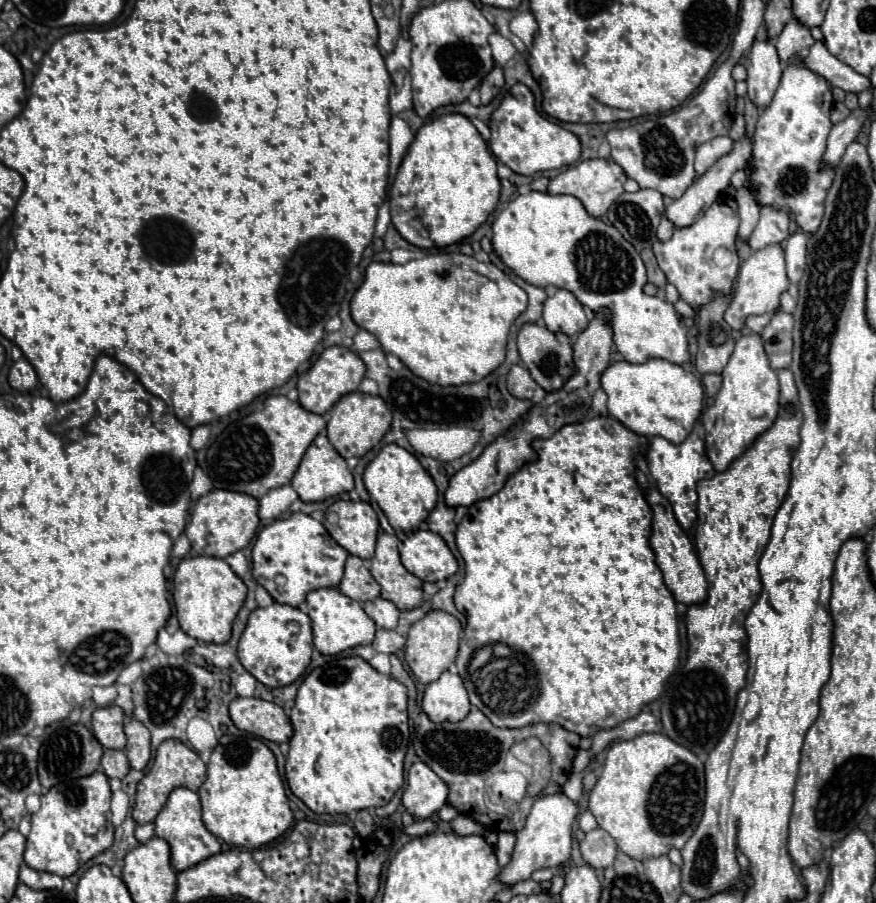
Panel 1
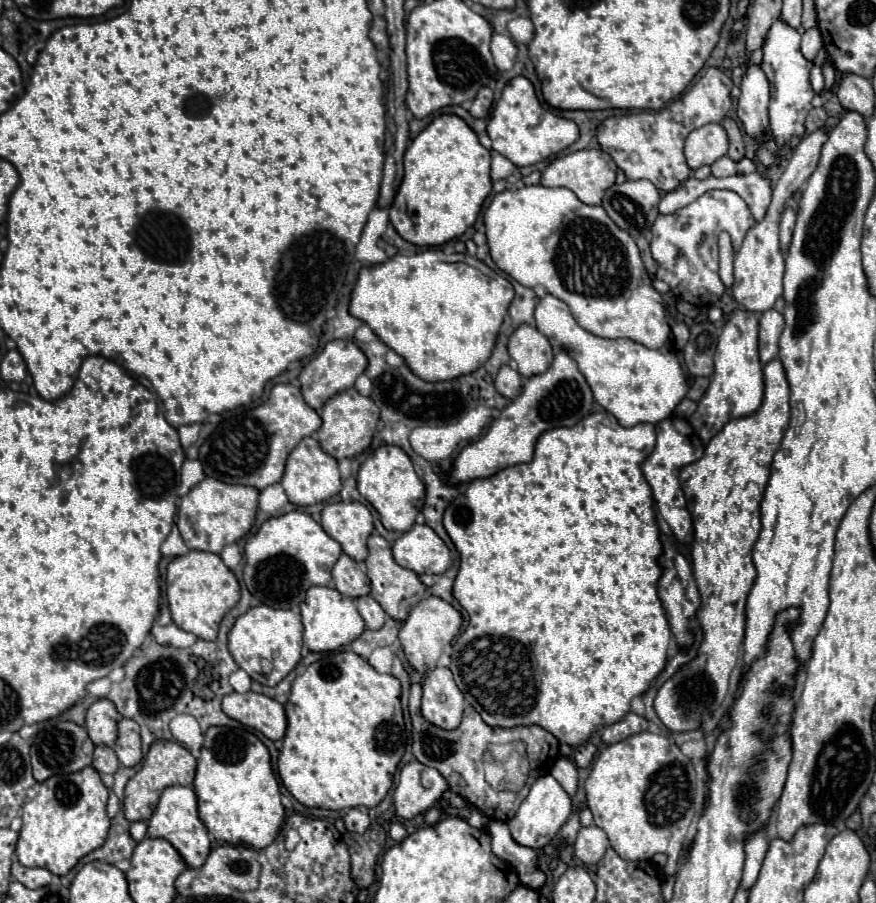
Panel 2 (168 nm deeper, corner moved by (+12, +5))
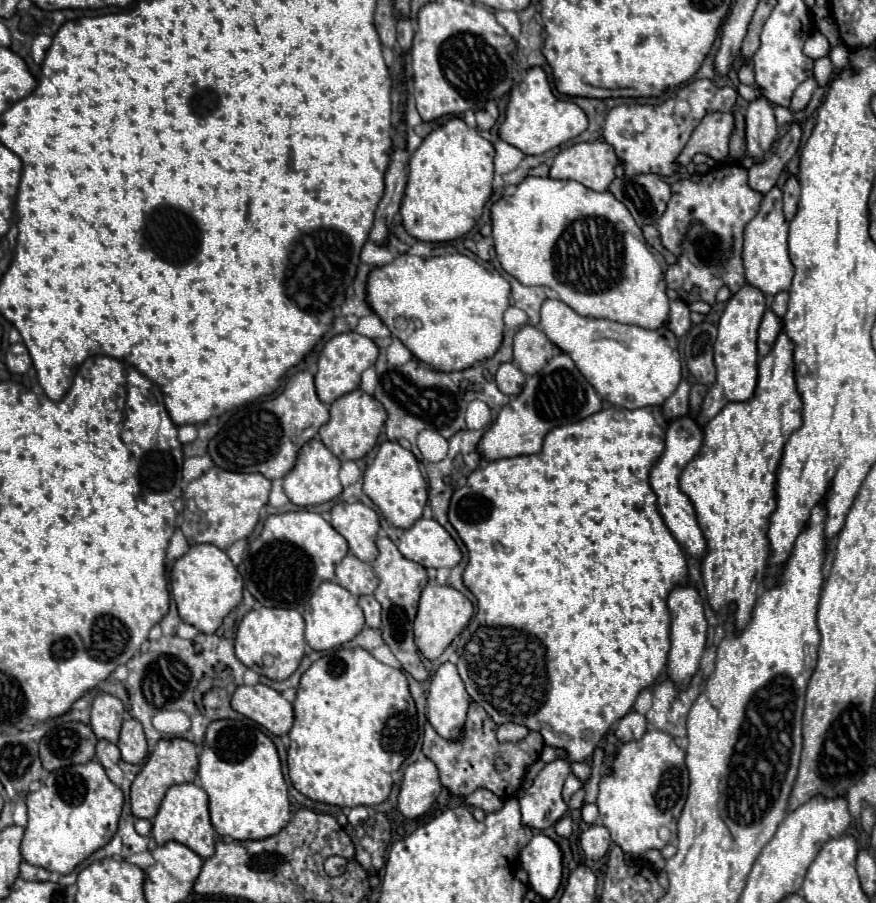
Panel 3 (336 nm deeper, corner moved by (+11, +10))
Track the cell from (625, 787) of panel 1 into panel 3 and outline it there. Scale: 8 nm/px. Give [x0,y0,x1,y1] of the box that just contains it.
[598,730,688,856]

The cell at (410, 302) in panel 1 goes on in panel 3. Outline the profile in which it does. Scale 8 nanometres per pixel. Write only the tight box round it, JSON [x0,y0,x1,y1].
[368,254,510,372]

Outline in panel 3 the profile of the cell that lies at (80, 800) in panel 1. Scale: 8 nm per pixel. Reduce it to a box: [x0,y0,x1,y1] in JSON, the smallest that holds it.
[22,760,124,874]

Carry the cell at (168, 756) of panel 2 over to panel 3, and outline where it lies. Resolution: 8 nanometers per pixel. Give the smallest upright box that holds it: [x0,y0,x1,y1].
[130,738,198,820]

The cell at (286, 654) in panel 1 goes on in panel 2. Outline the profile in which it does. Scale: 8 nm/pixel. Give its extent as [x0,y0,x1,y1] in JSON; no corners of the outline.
[229,605,303,685]

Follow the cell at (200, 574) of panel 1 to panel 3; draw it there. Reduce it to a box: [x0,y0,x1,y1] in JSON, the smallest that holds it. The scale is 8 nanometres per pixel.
[170,544,244,634]

